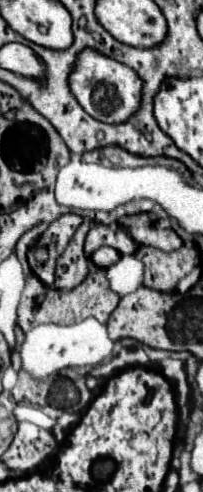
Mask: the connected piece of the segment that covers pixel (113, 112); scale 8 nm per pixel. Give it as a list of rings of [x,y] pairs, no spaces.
[[[83,48],[69,74],[69,88],[81,108],[91,114],[95,120],[119,124],[125,122],[129,116],[133,116],[141,102],[141,80],[139,76],[125,64],[101,54],[93,48]]]

